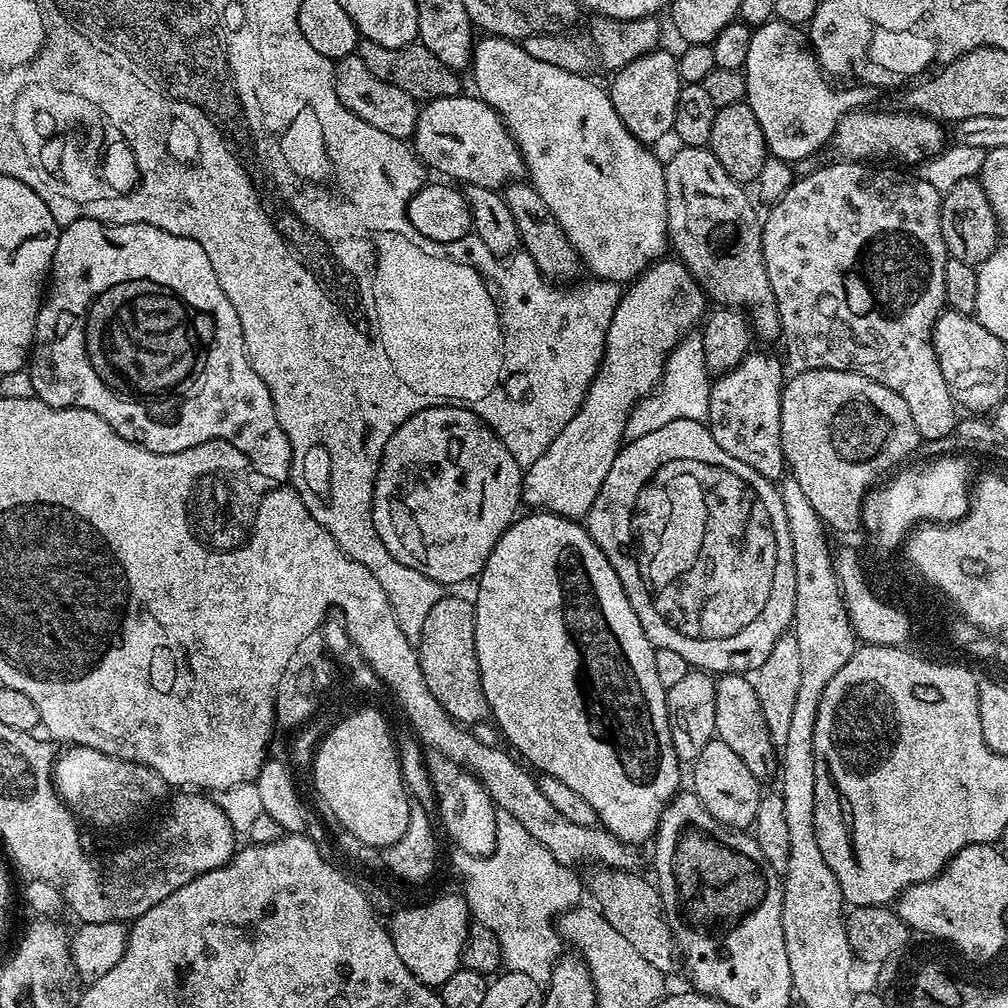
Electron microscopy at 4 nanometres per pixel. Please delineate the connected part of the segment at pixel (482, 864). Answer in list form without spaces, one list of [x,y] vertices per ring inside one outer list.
[[[497,811],[497,842],[489,856],[457,855],[456,868],[464,875],[464,889],[462,895],[468,902],[468,911],[474,917],[475,923],[490,926],[502,946],[504,955],[503,967],[509,972],[527,974],[542,986],[547,985],[558,960],[562,956],[562,941],[556,931],[554,921],[561,912],[567,912],[581,903],[580,895],[586,888],[580,885],[580,880],[573,869],[562,866],[534,838],[523,828],[518,818],[502,811]]]

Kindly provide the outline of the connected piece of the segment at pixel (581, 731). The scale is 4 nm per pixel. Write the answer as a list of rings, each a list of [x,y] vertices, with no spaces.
[[[532,510],[527,514],[529,516],[521,515],[513,520],[511,526],[502,534],[502,538],[498,538],[490,558],[486,558],[486,566],[480,571],[478,583],[475,585],[477,586],[474,603],[478,666],[482,674],[482,690],[486,694],[491,719],[502,733],[503,739],[505,736],[513,744],[511,747],[537,773],[558,778],[558,782],[566,782],[570,790],[575,790],[580,797],[586,798],[586,802],[590,802],[590,806],[594,806],[596,819],[607,832],[614,834],[624,844],[641,846],[640,844],[646,843],[647,840],[649,843],[655,837],[662,810],[682,788],[680,784],[682,761],[675,754],[668,721],[666,706],[668,693],[662,682],[658,682],[658,674],[654,667],[656,649],[653,648],[650,638],[646,638],[646,630],[642,630],[642,622],[638,622],[638,614],[634,614],[634,606],[630,606],[630,598],[626,598],[626,590],[622,590],[622,582],[618,582],[618,574],[614,574],[614,566],[610,566],[598,542],[590,538],[587,527],[581,521],[571,520],[569,516],[559,516],[556,512]]]

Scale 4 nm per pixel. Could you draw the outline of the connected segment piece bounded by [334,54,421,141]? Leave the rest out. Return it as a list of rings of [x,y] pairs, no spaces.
[[[356,54],[335,61],[334,67],[336,69],[336,93],[350,111],[358,114],[358,118],[370,122],[370,126],[382,130],[382,134],[390,134],[402,141],[407,141],[411,137],[416,130],[421,109],[421,105],[414,97],[411,97],[406,90],[400,90],[389,82],[376,78],[374,74],[370,74],[362,58]]]

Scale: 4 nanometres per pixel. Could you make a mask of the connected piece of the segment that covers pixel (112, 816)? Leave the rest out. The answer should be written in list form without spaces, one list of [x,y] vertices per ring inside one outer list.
[[[68,746],[63,751],[57,755],[52,769],[56,792],[81,821],[89,820],[96,828],[124,824],[164,796],[164,779],[146,766],[102,754],[93,748]]]

